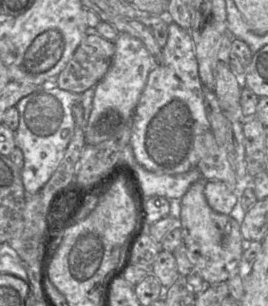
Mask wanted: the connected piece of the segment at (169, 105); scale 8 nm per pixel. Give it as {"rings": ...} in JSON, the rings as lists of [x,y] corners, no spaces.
{"rings":[[[169,22],[168,40],[161,49],[155,66],[148,75],[131,118],[130,146],[136,162],[156,174],[176,175],[197,167],[203,156],[203,142],[210,124],[204,108],[203,85],[200,81],[194,44],[189,30]]]}

